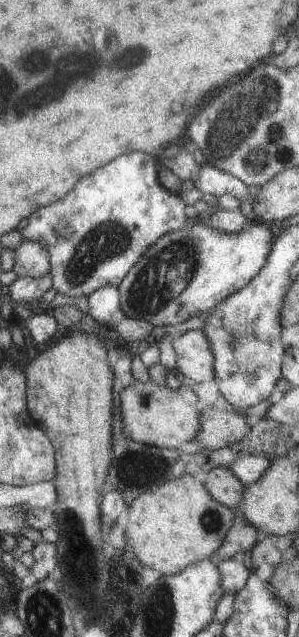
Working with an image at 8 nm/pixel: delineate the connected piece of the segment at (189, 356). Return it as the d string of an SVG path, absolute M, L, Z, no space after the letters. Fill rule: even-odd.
M202 329L176 335L172 346L176 353L177 373L182 379L193 383L213 381L213 350Z

